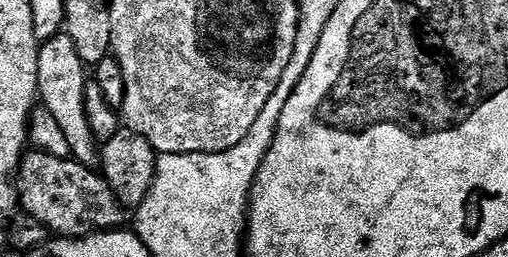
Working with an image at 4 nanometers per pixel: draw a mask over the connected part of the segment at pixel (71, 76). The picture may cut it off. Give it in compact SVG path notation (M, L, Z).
M59 34L45 41L38 49L38 99L56 118L60 129L68 141L71 157L79 160L86 168L97 169L100 164L100 148L92 130L88 130L88 114L84 106L84 90L88 83L88 68L83 64L72 38Z

